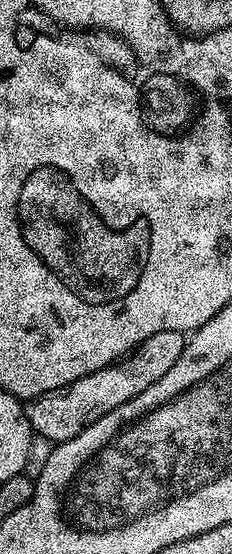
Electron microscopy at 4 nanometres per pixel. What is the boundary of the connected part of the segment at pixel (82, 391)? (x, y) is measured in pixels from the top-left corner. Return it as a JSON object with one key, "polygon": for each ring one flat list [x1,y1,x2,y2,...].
{"polygon":[[163,331,154,333,154,337,146,337,146,341,123,361,98,369,86,377,78,377,78,381,70,385,31,400,26,407,28,423,39,438,41,435,42,438,49,439,49,444,52,445,78,437,82,429,94,425,94,421,106,417,106,413,114,413,118,405,126,405,126,401,138,397,138,393,146,393,146,389,150,389,154,381,166,377,166,373,170,373,170,368,174,366,174,361,182,357,185,342,186,335,183,331]]}

